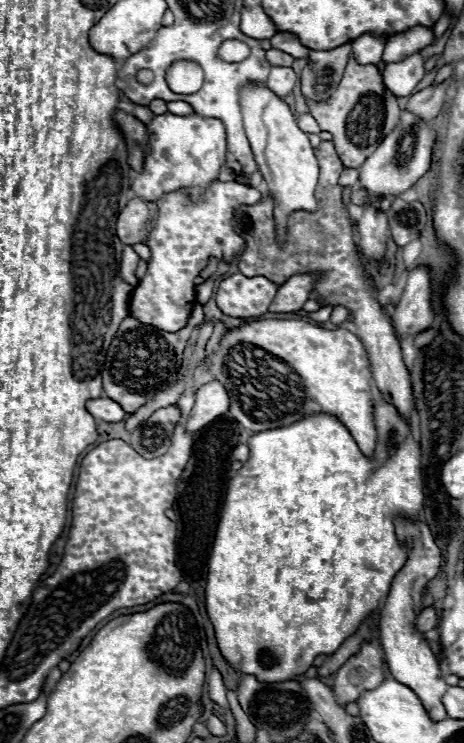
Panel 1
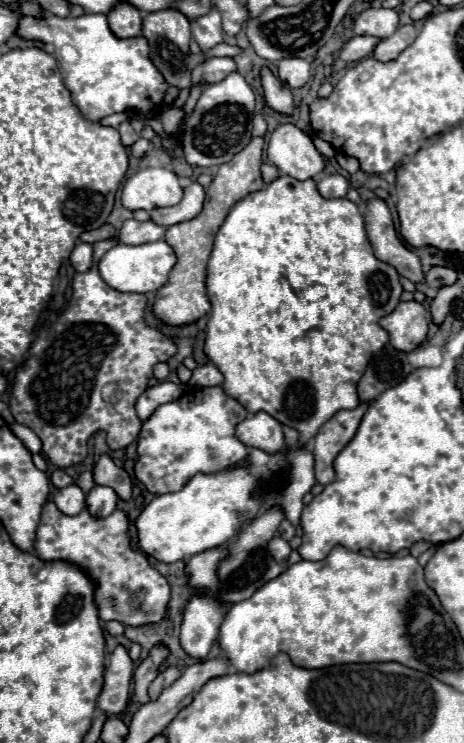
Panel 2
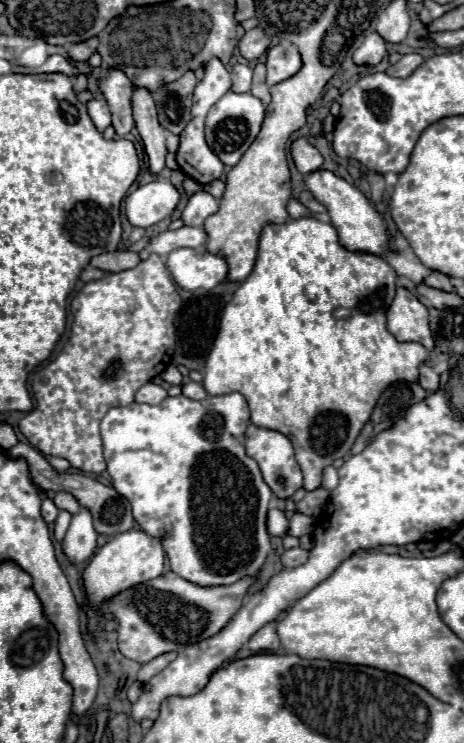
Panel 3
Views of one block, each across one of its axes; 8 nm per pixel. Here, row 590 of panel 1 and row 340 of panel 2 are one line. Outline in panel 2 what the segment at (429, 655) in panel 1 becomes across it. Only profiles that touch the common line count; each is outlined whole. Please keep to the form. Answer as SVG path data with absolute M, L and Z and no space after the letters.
M400 302L396 310L380 320L380 326L388 332L390 344L396 350L410 352L418 348L428 334L430 314L418 302Z

